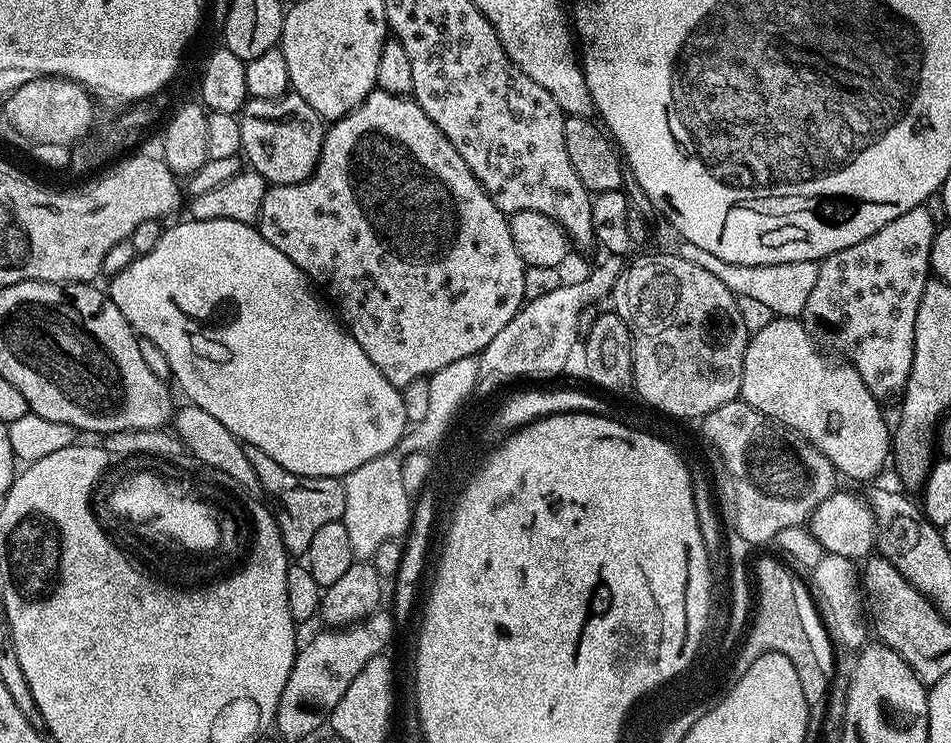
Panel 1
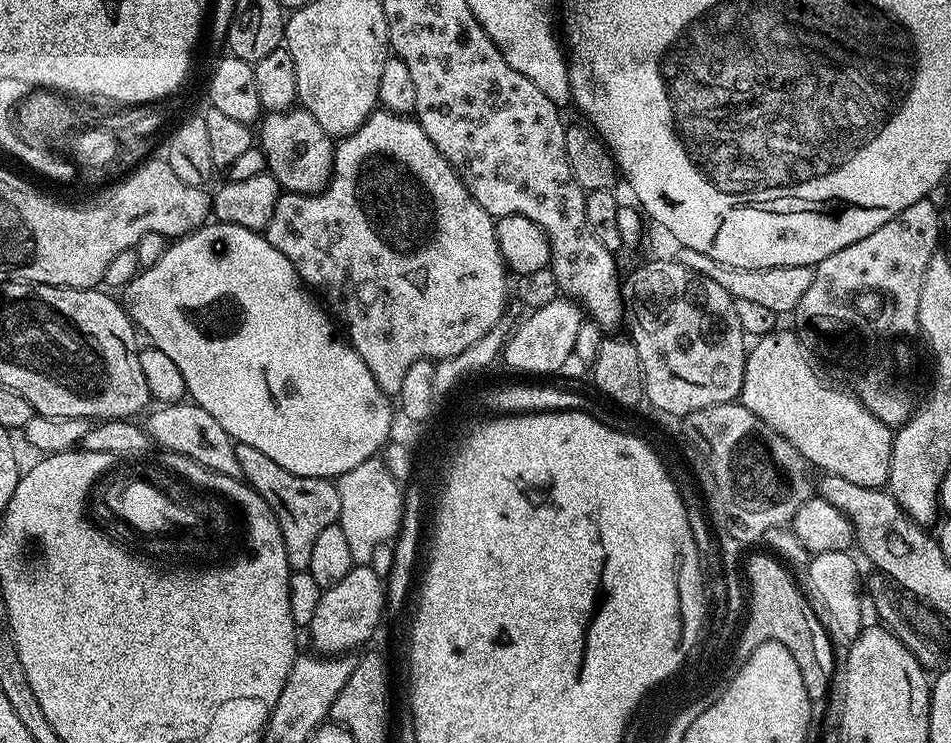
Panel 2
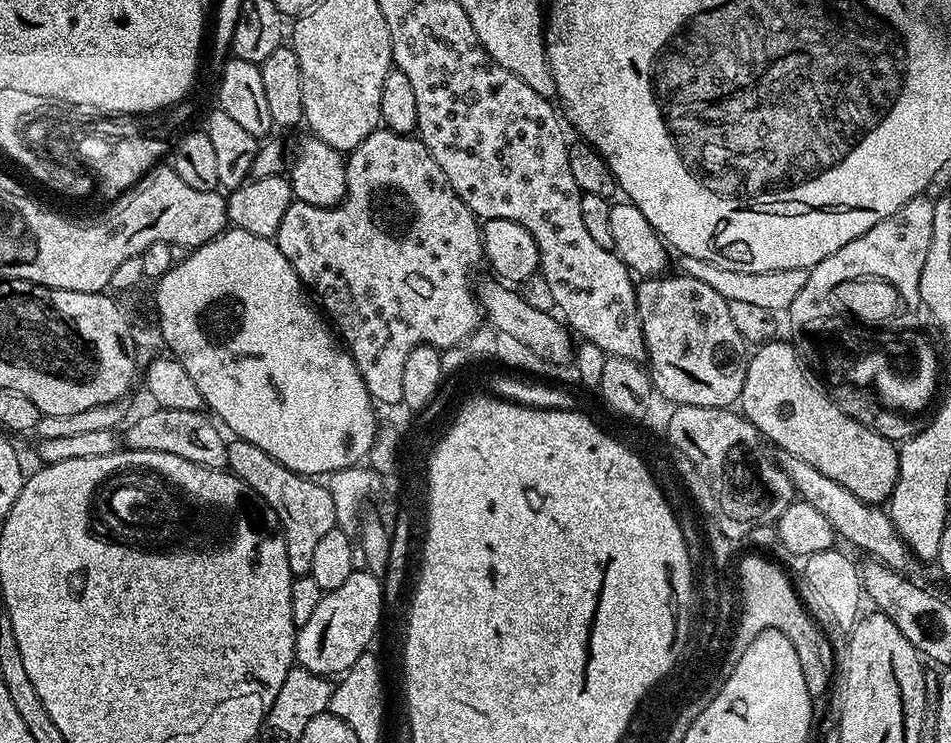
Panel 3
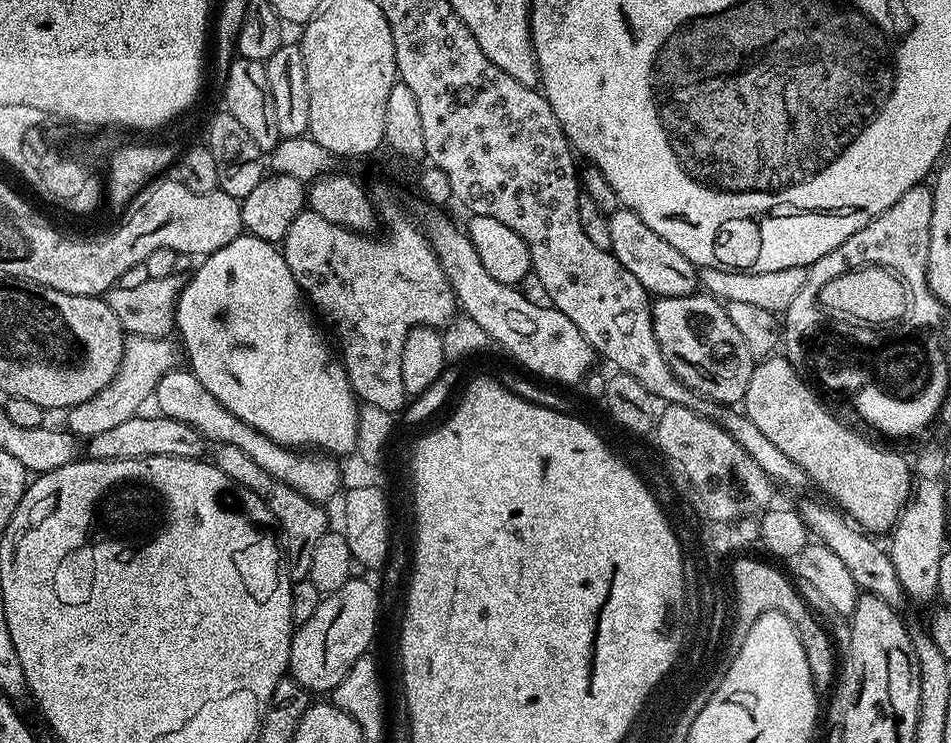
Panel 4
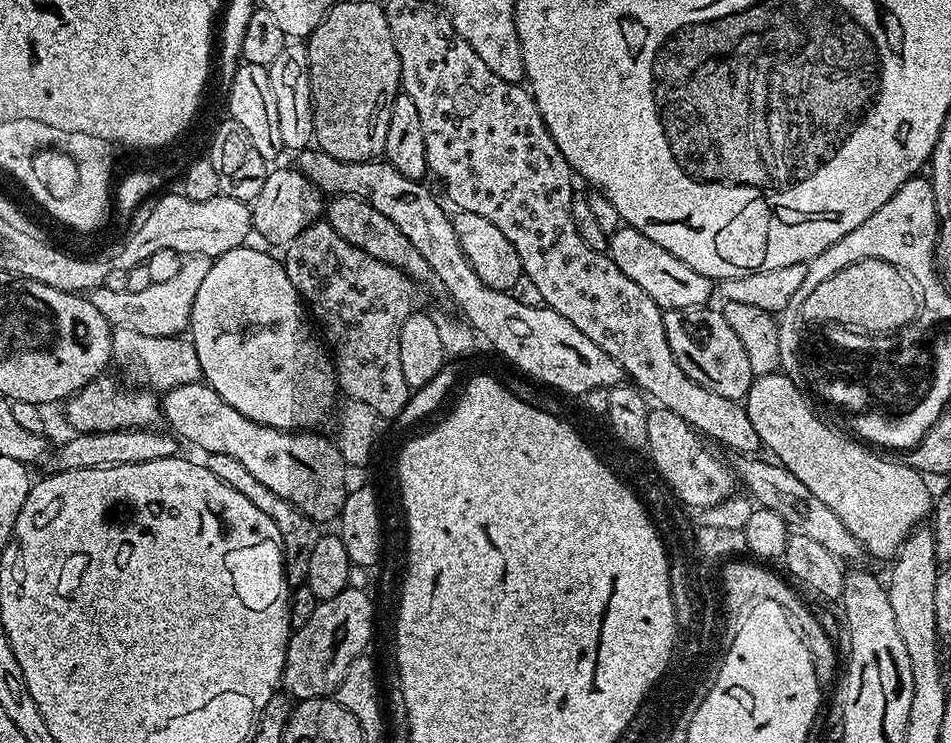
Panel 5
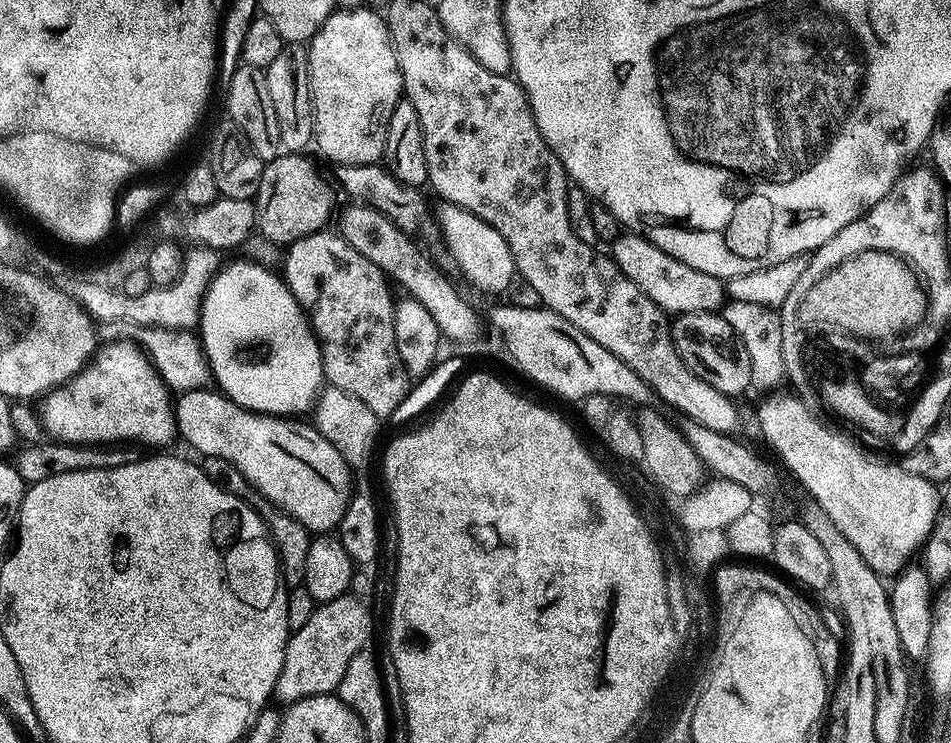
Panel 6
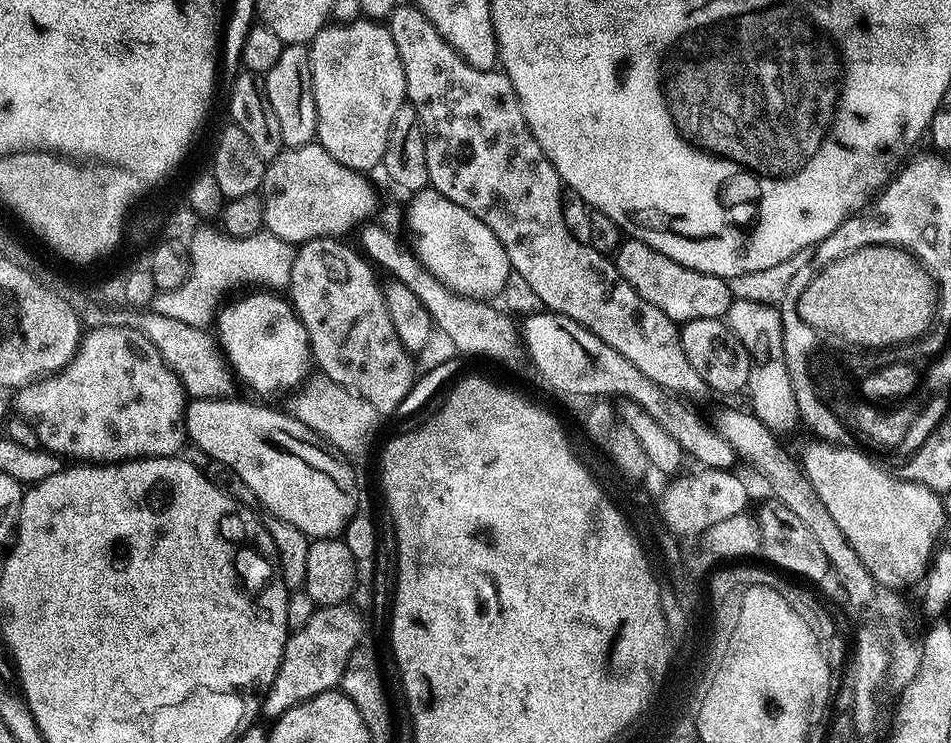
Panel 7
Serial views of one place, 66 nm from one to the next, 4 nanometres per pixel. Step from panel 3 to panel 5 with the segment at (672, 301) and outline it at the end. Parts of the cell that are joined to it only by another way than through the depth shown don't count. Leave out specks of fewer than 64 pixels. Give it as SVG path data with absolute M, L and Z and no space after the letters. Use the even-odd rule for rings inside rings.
M712 306L673 308L664 312L664 325L670 350L678 366L682 366L684 373L698 382L698 386L706 386L706 390L737 402L747 397L754 379L750 370L750 358L746 358L742 341L738 334L734 334L723 311L715 312Z

